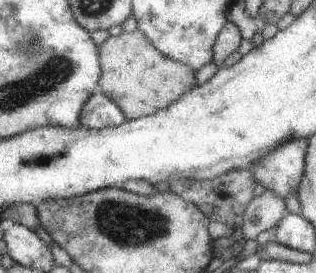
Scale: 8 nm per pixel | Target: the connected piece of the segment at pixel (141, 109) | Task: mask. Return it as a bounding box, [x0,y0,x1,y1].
[95,29,196,119]

